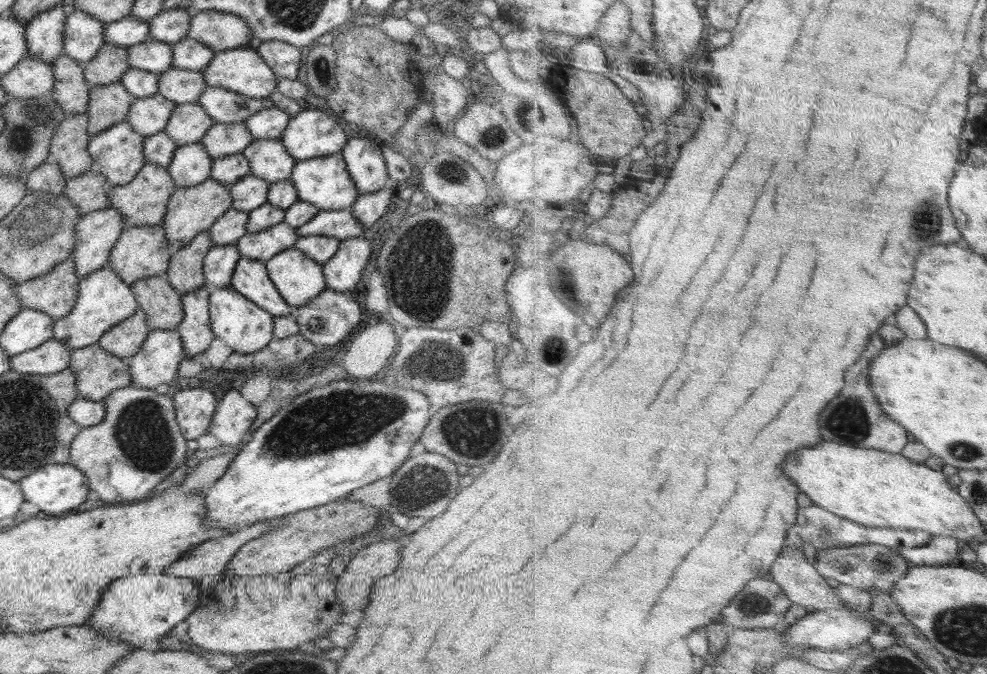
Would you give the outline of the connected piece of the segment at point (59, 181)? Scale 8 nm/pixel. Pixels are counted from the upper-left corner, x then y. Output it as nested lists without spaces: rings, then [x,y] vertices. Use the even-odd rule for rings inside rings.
[[[53,160],[39,164],[34,170],[24,175],[28,192],[52,192],[52,194],[60,196],[66,190],[66,181],[67,177]]]

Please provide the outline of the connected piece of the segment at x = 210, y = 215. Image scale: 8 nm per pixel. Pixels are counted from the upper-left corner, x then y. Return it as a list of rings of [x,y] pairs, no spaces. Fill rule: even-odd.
[[[211,176],[202,184],[196,186],[179,187],[174,190],[166,207],[166,215],[162,222],[166,240],[175,252],[186,248],[192,239],[200,232],[207,231],[226,212],[232,208],[233,198],[226,185],[214,180]]]

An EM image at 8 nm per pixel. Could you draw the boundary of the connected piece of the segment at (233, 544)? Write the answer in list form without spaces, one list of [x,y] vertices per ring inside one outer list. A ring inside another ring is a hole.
[[[272,519],[266,524],[258,523],[228,535],[204,540],[192,550],[184,552],[184,556],[180,560],[176,560],[174,564],[170,564],[164,573],[191,579],[200,579],[209,574],[221,574],[225,572],[228,561],[240,550],[242,545],[260,537],[275,524],[276,519]]]

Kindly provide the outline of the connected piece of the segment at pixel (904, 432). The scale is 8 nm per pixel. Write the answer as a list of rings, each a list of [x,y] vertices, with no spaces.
[[[880,333],[873,336],[872,344],[868,346],[868,352],[864,352],[860,358],[860,364],[848,372],[848,388],[842,392],[842,396],[828,406],[828,412],[822,412],[822,430],[826,440],[834,440],[840,444],[854,445],[862,448],[880,449],[900,454],[910,444],[910,431],[880,405],[878,395],[872,389],[871,372],[874,360],[887,350],[887,342]]]

